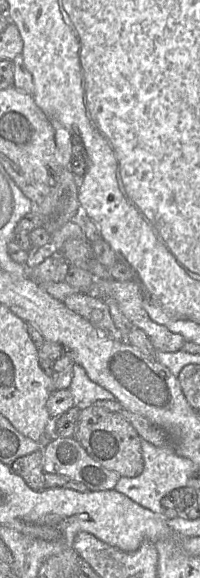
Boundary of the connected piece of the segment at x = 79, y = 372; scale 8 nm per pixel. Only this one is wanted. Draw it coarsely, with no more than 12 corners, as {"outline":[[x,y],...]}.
{"outline":[[76,363],[68,389],[76,406],[116,400]]}

